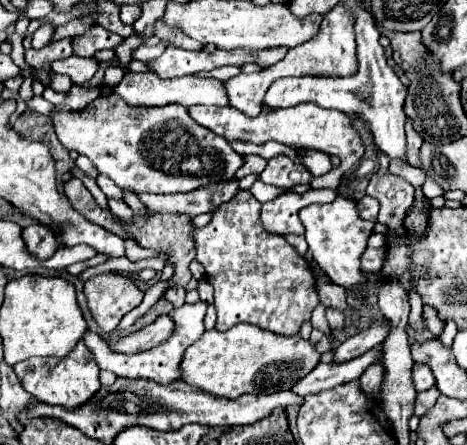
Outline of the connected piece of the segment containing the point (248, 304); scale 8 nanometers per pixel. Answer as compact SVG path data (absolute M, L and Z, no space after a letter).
M239 190L229 202L213 210L211 222L207 226L193 228L197 260L205 266L205 276L215 288L215 308L217 308L215 328L219 332L225 332L239 322L247 322L281 336L295 336L301 324L311 318L311 312L319 304L317 284L307 260L299 256L283 236L269 234L261 228L259 210L261 202L255 200L249 190Z

